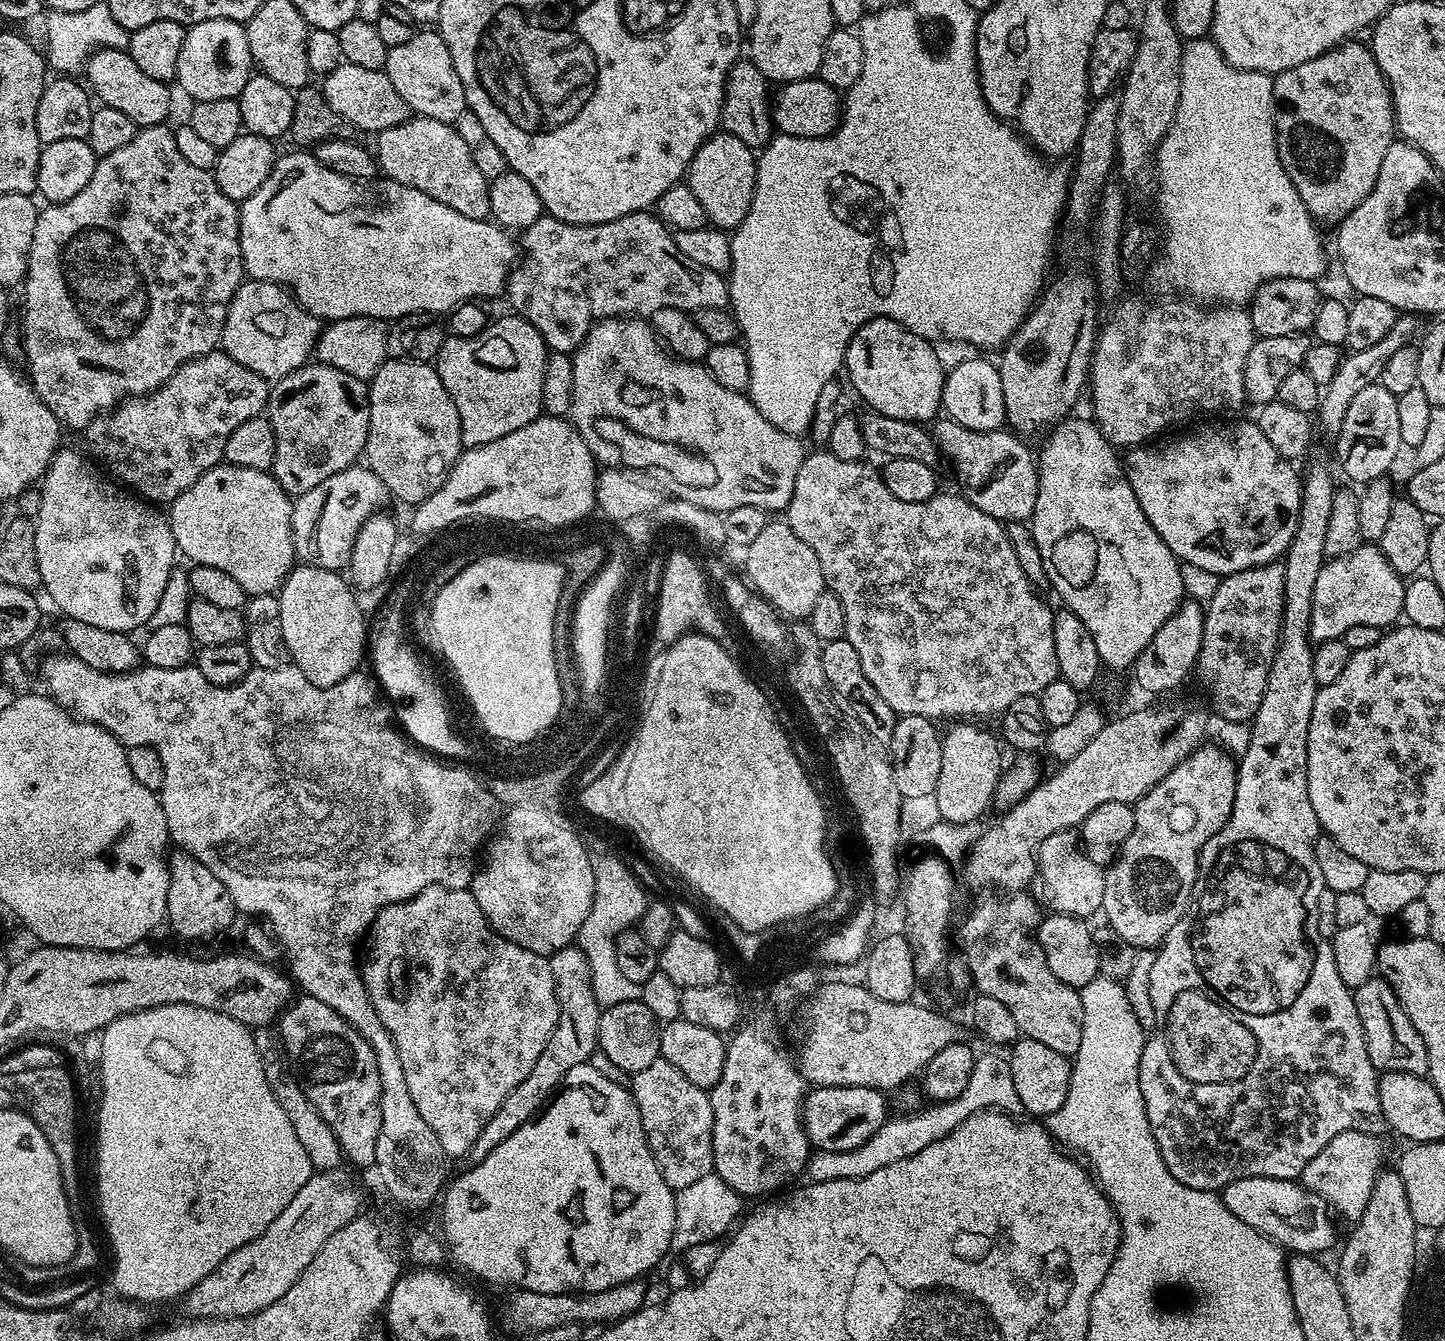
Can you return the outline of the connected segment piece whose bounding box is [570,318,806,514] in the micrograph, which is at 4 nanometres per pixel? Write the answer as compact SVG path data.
M609 318L607 320L601 320L592 325L592 329L586 334L586 338L581 342L579 348L575 352L571 353L572 365L574 366L574 394L572 395L572 411L570 413L570 419L575 424L577 430L582 434L582 438L586 442L586 446L592 452L592 455L596 457L597 461L601 465L610 468L623 468L625 470L636 470L632 468L657 468L660 472L665 472L670 479L673 480L676 485L673 486L671 495L677 500L685 500L686 502L693 503L694 506L704 507L708 511L714 511L718 513L726 513L730 510L734 510L738 506L758 506L763 508L765 512L769 514L780 514L787 509L790 498L794 494L794 482L798 482L798 470L802 466L806 455L806 448L800 445L801 441L795 436L786 434L782 430L778 430L778 426L770 426L770 422L766 422L766 418L762 418L762 414L754 406L754 402L749 400L747 395L743 392L735 392L734 390L726 390L726 386L722 386L715 380L714 377L708 373L707 367L700 362L689 362L679 358L673 358L666 351L665 345L658 339L655 328L652 327L651 323L644 318Z

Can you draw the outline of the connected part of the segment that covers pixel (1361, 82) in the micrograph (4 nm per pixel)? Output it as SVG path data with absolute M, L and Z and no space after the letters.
M1345 42L1330 49L1329 52L1324 52L1318 58L1310 58L1310 62L1302 62L1302 66L1294 66L1285 72L1277 72L1272 81L1276 103L1279 105L1276 114L1278 156L1282 158L1282 166L1286 170L1286 174L1290 174L1290 182L1294 182L1294 190L1298 190L1298 198L1302 198L1302 202L1306 206L1308 213L1311 214L1313 221L1319 222L1321 225L1323 225L1322 223L1331 224L1331 226L1338 225L1374 190L1378 172L1382 167L1382 158L1385 157L1386 150L1390 148L1392 142L1398 136L1396 130L1396 109L1392 102L1392 90L1388 79L1380 73L1380 67L1374 58L1371 47L1367 43L1352 43L1356 42Z

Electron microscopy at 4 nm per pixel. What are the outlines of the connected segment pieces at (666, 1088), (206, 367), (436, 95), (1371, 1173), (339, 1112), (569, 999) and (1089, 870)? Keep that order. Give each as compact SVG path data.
M661 1058L650 1062L646 1070L631 1073L630 1091L638 1106L638 1114L642 1114L642 1126L650 1150L654 1154L654 1162L658 1162L658 1170L662 1178L666 1178L666 1186L670 1186L673 1193L682 1191L694 1182L699 1182L702 1178L706 1178L706 1174L714 1171L712 1167L714 1110L712 1109L712 1097L705 1089L694 1086L694 1082L690 1082L690 1078L682 1074L682 1070L670 1066L670 1062Z
M217 350L186 362L161 388L144 396L125 399L107 417L108 428L112 432L85 431L84 444L125 489L153 505L168 506L178 498L178 494L190 490L206 470L224 460L224 447L230 434L234 434L242 422L253 420L267 409L269 391L269 381L236 362L223 350Z
M418 30L410 42L388 49L382 71L390 78L390 82L394 82L394 90L402 94L416 116L455 125L456 119L468 107L462 90L462 78L458 78L458 70L454 70L454 58L450 58L450 46L446 46L439 31Z
M1367 1132L1338 1134L1338 1138L1326 1142L1326 1146L1318 1150L1318 1158L1310 1158L1302 1177L1304 1187L1318 1194L1337 1213L1340 1211L1349 1222L1360 1220L1366 1202L1370 1202L1376 1177L1385 1167L1384 1144L1380 1139L1379 1135Z
M307 994L297 995L280 1013L278 1031L292 1075L302 1086L306 1098L314 1102L330 1130L334 1130L334 1138L338 1138L347 1163L349 1160L360 1168L375 1165L382 1110L378 1062L374 1062L370 1044L354 1026L345 1022L342 1014Z
M569 946L553 952L548 957L550 962L550 974L554 974L554 990L558 998L558 1022L550 1034L550 1042L546 1042L542 1054L538 1054L538 1062L534 1062L534 1070L510 1090L506 1102L498 1106L494 1118L486 1122L486 1127L482 1129L482 1134L478 1134L478 1139L474 1146L470 1146L467 1159L472 1164L482 1162L494 1146L506 1142L518 1126L529 1123L537 1112L543 1109L550 1097L557 1091L559 1084L564 1080L574 1066L582 1066L589 1063L592 1055L598 1050L598 1022L602 1011L600 1004L594 998L594 986L590 982L590 962L586 962L586 954L575 946Z
M1069 830L1066 832L1059 832L1058 834L1050 834L1050 838L1046 838L1040 843L1040 851L1036 854L1036 867L1038 869L1038 880L1039 883L1044 883L1044 892L1048 895L1048 900L1052 903L1050 906L1052 912L1061 912L1067 916L1079 916L1081 918L1092 918L1092 915L1099 913L1103 906L1103 888L1104 888L1104 876L1105 869L1101 865L1090 862L1088 853L1084 851L1082 847L1082 841L1075 831Z

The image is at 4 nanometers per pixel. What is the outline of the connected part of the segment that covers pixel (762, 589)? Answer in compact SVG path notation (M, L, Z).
M776 518L768 523L766 530L761 530L758 538L748 544L743 556L751 587L781 617L790 616L793 621L803 621L810 614L810 610L814 610L818 594L826 590L818 554L814 554L814 550L810 550L810 546L806 546L806 542L802 542L802 538L798 538L798 534L794 534L794 530L790 530L790 526L783 519Z

